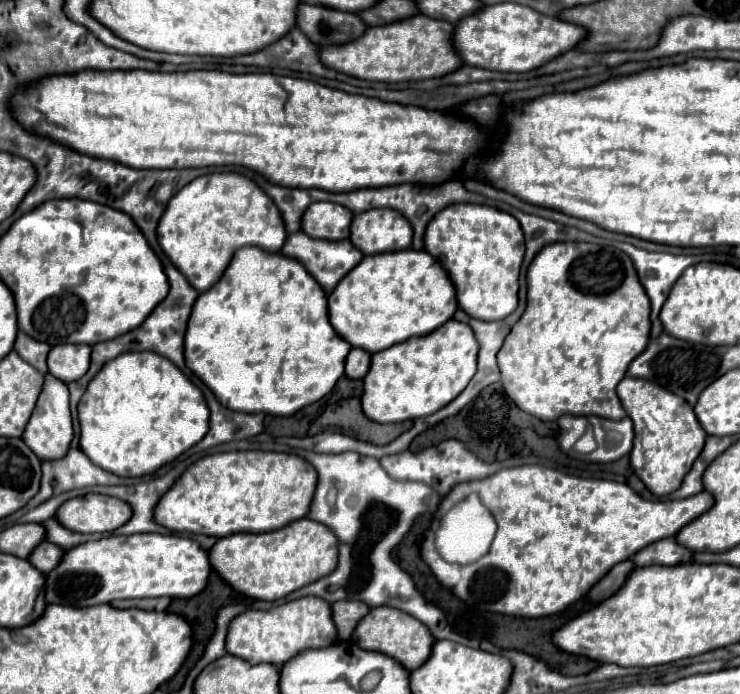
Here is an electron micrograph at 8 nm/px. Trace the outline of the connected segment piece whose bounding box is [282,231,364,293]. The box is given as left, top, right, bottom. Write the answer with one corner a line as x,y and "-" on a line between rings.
296,231
296,233
292,233
292,235
286,237
286,243
282,247
282,255
300,261
306,267
306,271
322,285
322,289
326,293
332,293
332,289
338,285
338,281
352,267
356,267
360,263
360,259
364,257
348,239
344,239
344,241
316,241
316,239
308,237
302,231

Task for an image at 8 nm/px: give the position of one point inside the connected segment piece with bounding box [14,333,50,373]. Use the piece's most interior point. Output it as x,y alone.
30,350

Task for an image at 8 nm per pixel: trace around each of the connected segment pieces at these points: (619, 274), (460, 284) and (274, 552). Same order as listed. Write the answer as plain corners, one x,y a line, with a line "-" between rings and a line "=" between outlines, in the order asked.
550,243
530,263
526,283
526,311
498,353
500,381
506,395
524,413
542,421
556,421
568,413
622,419
626,411
616,395
616,385
622,381
630,361
644,351
650,335
650,301
636,277
632,259
618,249
592,243
=
474,203
450,205
428,223
424,249
448,271
456,287
458,305
470,317
500,321
516,309
524,235
510,213
=
298,519
268,533
236,533
218,539
208,549
212,569
238,593
276,601
288,593
332,573
338,563
338,539
334,533
312,519

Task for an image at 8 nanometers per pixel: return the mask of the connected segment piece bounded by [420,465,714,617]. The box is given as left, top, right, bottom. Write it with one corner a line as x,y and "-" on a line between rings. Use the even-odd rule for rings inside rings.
522,465
500,469
492,477
484,481
466,481
448,493
438,511
432,517
430,529
424,535
420,545
422,561
432,569
436,579
450,589
458,599
470,603
480,611
488,613
502,613
502,615
516,615
516,617
544,617
566,609
570,603
578,601
588,593
588,589
606,575
616,563
626,561
642,547
664,539
674,537
684,525
700,517
704,511
712,507
714,499
710,493
702,491
688,499
678,501
648,501
634,493
627,483
606,481
606,479
583,478
556,471
543,465
-
460,493
480,493
482,503
490,509
496,517
498,531
492,541
488,555
472,565
452,565
446,563
434,549
434,531
438,527
438,517
450,511
452,505
460,501

